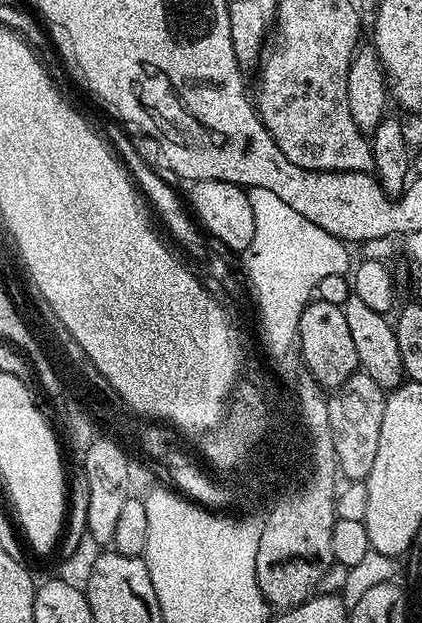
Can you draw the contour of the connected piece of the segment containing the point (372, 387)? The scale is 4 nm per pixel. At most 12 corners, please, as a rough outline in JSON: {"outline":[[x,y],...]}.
{"outline":[[356,372],[329,397],[340,476],[364,482],[386,390]]}

